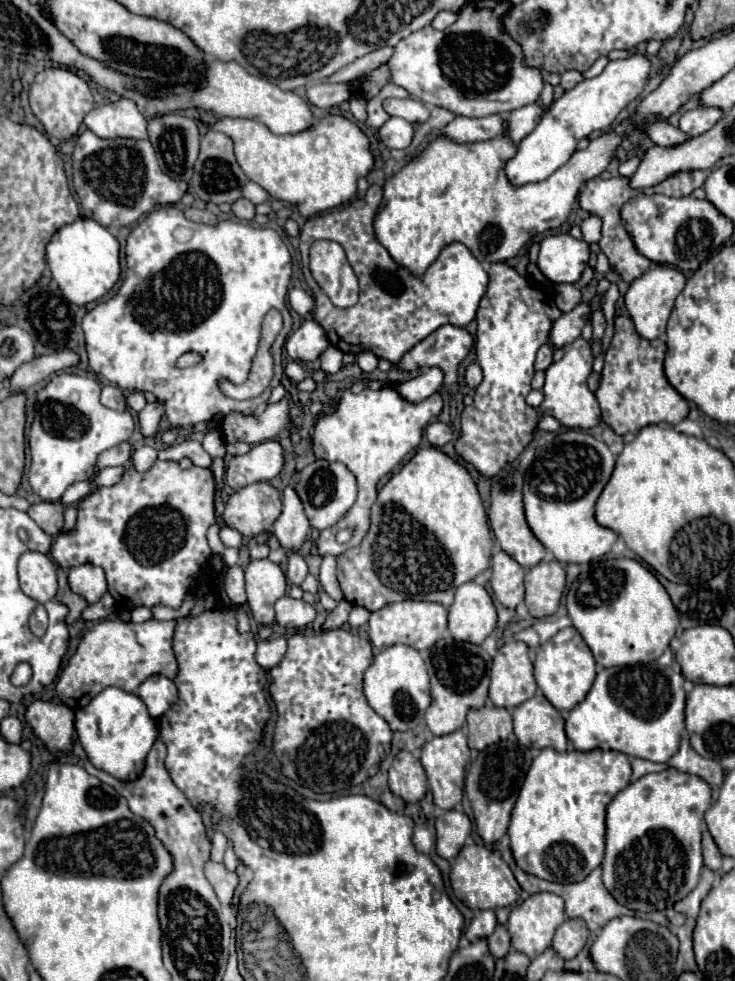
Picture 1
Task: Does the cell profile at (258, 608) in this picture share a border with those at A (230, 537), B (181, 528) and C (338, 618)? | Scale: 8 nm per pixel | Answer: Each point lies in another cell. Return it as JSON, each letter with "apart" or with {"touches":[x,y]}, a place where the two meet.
{"A":"apart","B":"apart","C":"apart"}

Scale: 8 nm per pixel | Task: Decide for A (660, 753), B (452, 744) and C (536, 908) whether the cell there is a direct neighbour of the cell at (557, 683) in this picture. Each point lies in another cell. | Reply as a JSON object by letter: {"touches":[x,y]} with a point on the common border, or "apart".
{"A":{"touches":[586,694]},"B":"apart","C":"apart"}

